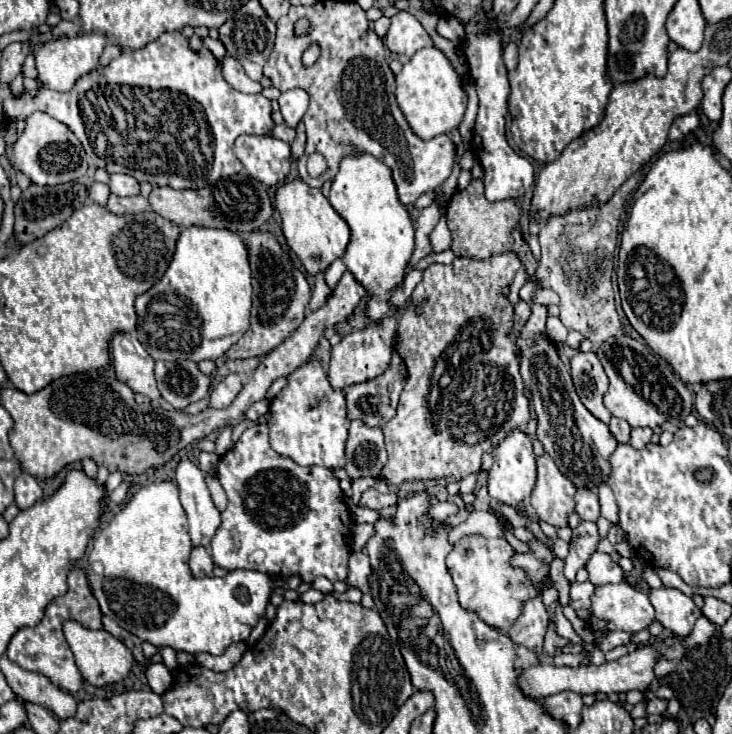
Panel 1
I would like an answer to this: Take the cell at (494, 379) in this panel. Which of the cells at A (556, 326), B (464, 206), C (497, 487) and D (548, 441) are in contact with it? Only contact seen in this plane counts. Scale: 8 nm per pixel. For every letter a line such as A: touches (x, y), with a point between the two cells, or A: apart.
A: apart
B: touches (491, 255)
C: touches (506, 436)
D: touches (518, 360)

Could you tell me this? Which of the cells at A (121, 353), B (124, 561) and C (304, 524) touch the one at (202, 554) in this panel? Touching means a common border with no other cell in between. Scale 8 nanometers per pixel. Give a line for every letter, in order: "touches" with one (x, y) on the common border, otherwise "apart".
A: apart
B: touches (190, 567)
C: touches (210, 556)

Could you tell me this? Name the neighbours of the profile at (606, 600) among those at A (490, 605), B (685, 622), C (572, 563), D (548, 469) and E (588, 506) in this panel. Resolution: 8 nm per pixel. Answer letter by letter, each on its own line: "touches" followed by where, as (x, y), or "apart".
A: apart
B: touches (652, 605)
C: apart
D: apart
E: apart

